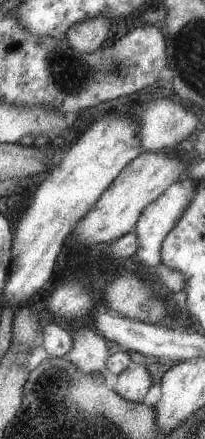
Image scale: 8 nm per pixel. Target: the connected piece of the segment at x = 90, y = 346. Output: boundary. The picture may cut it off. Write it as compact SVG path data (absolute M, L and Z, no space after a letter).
M85 326L68 333L72 338L72 345L62 357L71 361L81 372L103 371L108 359L108 348L103 338Z

